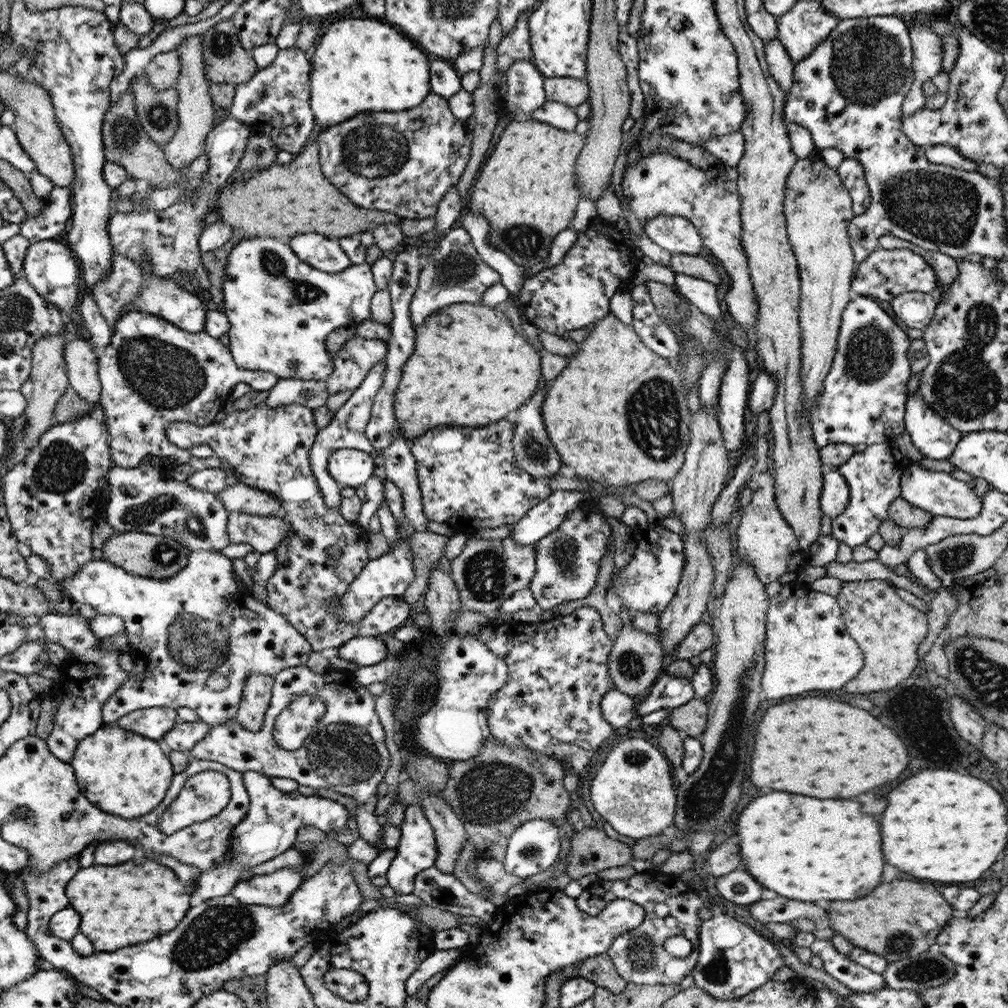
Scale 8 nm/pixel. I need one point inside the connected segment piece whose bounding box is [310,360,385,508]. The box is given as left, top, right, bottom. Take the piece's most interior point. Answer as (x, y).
(348, 428)

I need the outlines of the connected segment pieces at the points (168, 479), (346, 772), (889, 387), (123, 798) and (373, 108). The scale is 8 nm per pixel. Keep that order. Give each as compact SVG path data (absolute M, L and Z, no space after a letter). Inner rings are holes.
M114 464L108 476L110 499L105 508L106 522L116 533L143 532L172 537L191 552L220 551L231 544L227 532L230 512L219 499L219 494L197 490L186 481L176 481L158 465L152 466L152 472L124 472L124 467L118 468Z
M304 665L284 669L273 678L269 710L266 710L264 724L258 732L248 730L234 719L224 724L210 725L206 738L187 752L188 755L196 760L220 762L243 773L254 771L270 778L292 778L302 786L326 788L342 796L350 796L358 804L356 821L360 838L372 847L381 846L382 825L378 824L374 810L378 804L378 784L384 780L390 766L390 753L384 743L384 727L374 710L375 696L358 682L355 673L345 669L331 668L319 674ZM304 695L322 697L326 703L326 714L308 734L304 744L289 751L281 747L274 737L275 721L296 697Z
M856 297L846 305L831 370L824 380L820 395L817 395L816 405L810 408L812 433L818 447L828 443L868 446L886 443L893 446L905 431L905 406L909 398L907 383L911 377L907 356L910 345L906 328L882 303L871 297Z
M105 724L103 728L96 730L92 736L84 737L72 757L71 765L74 767L74 774L78 776L79 786L87 798L99 807L100 810L110 814L120 815L122 818L138 818L152 812L162 804L167 790L174 780L171 760L168 760L158 741L145 737L144 735L132 732L114 724Z
M354 18L349 20L342 20L331 25L327 25L326 29L321 32L320 41L316 44L314 54L312 57L312 108L311 110L316 115L316 124L319 129L330 126L338 126L340 122L346 122L350 118L356 117L356 114L364 114L364 112L400 112L402 110L410 110L410 108L418 106L428 94L431 93L431 82L429 73L429 63L432 57L425 52L417 43L411 38L404 38L400 34L400 30L391 27L387 22L371 18Z

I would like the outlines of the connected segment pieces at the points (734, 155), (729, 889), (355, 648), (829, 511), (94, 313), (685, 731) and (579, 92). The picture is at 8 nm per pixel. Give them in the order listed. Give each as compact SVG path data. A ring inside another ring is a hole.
M736 131L722 137L708 137L700 147L713 155L720 165L736 167L745 154L744 135L742 131Z
M734 870L717 878L716 889L723 903L733 907L750 906L762 900L764 886L760 886L746 870Z
M357 637L349 641L346 645L342 644L338 650L338 656L348 662L353 662L359 667L374 666L380 664L386 659L390 658L388 655L388 648L384 642L384 637Z
M837 470L824 475L820 496L821 510L830 518L840 516L849 503L849 486L846 479Z
M89 291L84 294L84 300L80 302L80 306L82 307L86 330L92 334L89 343L99 358L107 346L111 344L111 337L114 336L114 332L100 311L99 304Z
M692 699L686 704L671 710L670 725L682 735L696 738L706 730L708 706L703 699Z
M545 77L543 83L546 100L550 102L566 103L570 107L577 107L588 99L590 87L586 78Z

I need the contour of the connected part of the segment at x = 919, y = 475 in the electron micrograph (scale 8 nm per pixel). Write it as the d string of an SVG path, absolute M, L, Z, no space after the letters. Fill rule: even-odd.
M920 461L913 463L905 471L900 471L901 498L910 504L933 514L933 516L951 516L966 520L976 518L982 512L981 498L970 488L968 483L958 480L950 473L928 470L922 467Z

